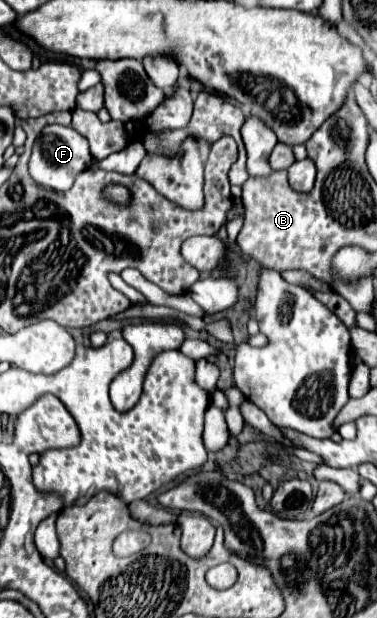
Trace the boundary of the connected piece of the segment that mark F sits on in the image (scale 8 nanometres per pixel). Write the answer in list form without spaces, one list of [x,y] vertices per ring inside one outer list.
[[[47,125],[33,143],[33,153],[29,159],[29,175],[43,187],[49,187],[55,191],[67,191],[71,189],[75,175],[81,173],[83,169],[89,169],[91,163],[93,163],[93,157],[89,153],[89,145],[83,135],[75,133],[73,127]]]

